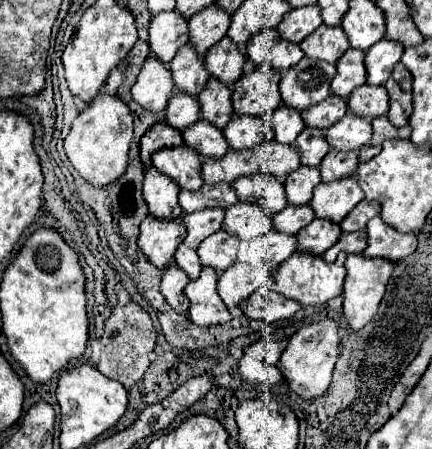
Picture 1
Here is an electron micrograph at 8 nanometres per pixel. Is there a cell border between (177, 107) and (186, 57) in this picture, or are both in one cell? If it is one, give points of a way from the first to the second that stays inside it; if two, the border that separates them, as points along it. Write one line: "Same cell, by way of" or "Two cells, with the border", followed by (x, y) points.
Two cells, with the border (175, 91), (182, 92), (186, 95), (191, 95), (191, 98), (197, 98)

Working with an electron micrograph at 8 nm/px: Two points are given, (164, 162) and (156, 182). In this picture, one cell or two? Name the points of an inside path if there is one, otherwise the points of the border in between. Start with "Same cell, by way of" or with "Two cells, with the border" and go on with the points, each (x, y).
Two cells, with the border (152, 166), (155, 167), (155, 170), (158, 170), (160, 171), (160, 173), (166, 175), (167, 178), (170, 178), (171, 182), (176, 183), (180, 190)

